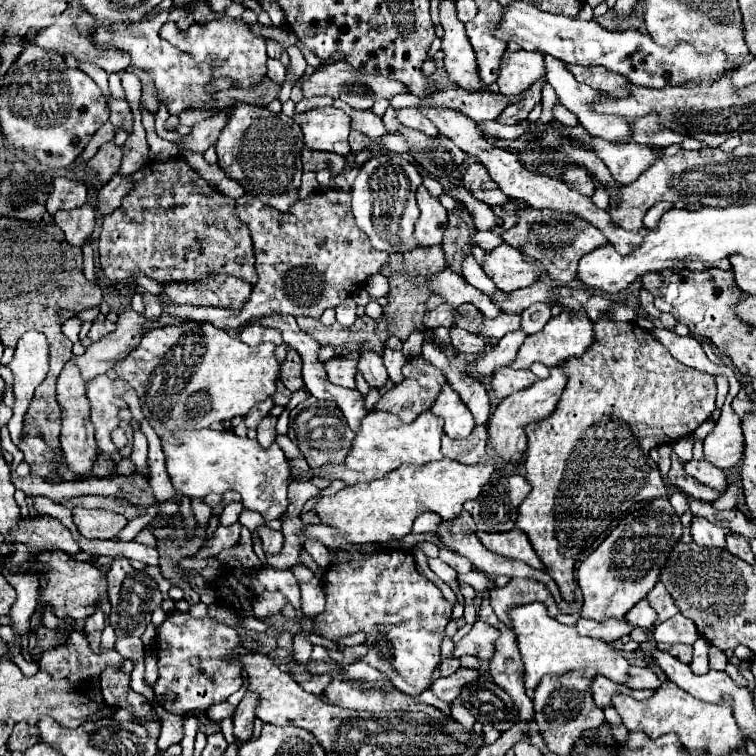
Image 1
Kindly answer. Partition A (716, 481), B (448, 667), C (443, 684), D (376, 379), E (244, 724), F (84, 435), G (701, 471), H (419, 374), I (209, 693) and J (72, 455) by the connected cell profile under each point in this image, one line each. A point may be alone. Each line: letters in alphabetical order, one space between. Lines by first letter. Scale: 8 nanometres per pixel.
A G
B
C
D
E
F J
H
I

